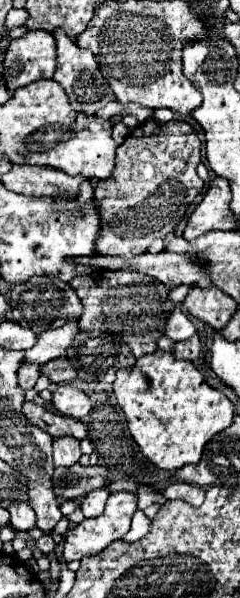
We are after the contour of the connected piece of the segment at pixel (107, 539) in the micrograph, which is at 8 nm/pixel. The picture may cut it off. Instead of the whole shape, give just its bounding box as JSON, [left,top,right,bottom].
[63,492,137,562]

